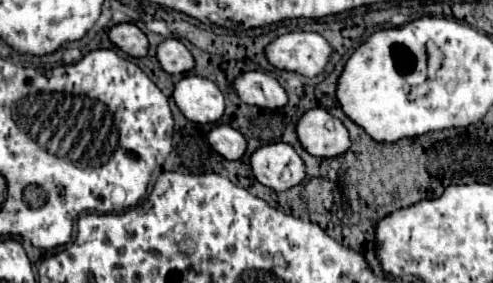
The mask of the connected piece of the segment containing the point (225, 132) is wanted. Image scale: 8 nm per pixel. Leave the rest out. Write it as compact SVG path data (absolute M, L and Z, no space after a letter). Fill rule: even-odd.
M217 125L215 129L211 129L211 133L207 135L211 147L225 159L235 161L241 159L247 151L247 141L245 137L233 129L231 125Z

